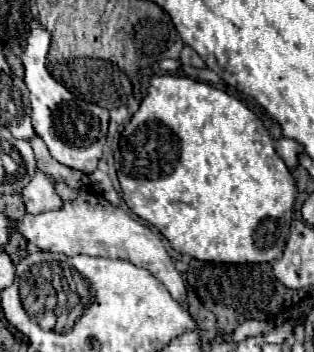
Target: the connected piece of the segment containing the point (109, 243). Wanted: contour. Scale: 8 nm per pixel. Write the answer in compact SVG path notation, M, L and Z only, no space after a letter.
M63 182L55 184L57 194L65 200L65 208L57 212L45 212L41 216L27 214L21 224L21 234L37 244L41 250L51 250L51 252L61 252L67 256L77 256L77 254L87 254L87 256L103 256L103 258L121 258L129 260L131 264L149 270L157 280L165 284L169 294L185 302L185 284L181 280L181 274L175 270L171 256L167 254L161 238L151 232L147 226L141 222L133 220L127 212L121 208L111 206L99 192L75 192Z

